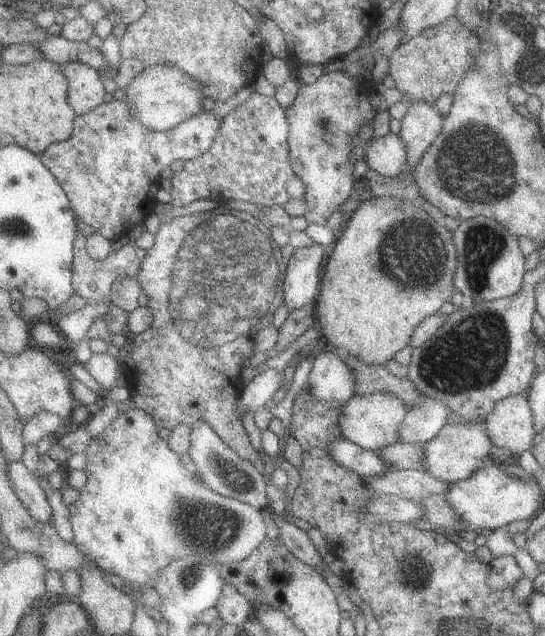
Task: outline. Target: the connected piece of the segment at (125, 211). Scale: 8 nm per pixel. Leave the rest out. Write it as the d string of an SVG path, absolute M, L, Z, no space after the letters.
M125 99L105 102L89 114L77 115L71 138L53 144L41 155L43 164L55 174L70 197L76 220L93 227L96 233L109 240L119 239L134 226L145 222L158 203L155 196L161 189L161 172L176 160L187 163L211 151L219 136L219 124L222 120L213 112L203 111L176 128L159 131L143 126L143 122L133 116L133 110L135 108L131 108L131 104Z

